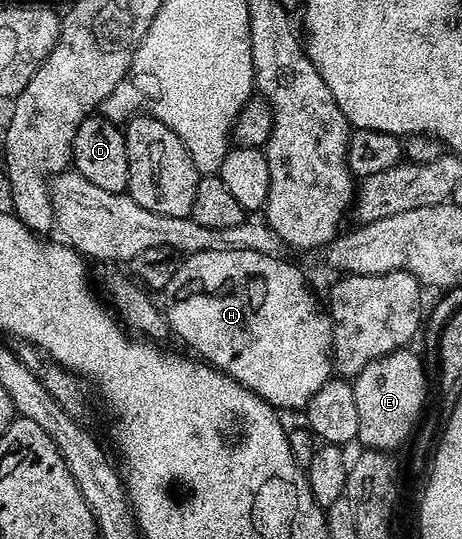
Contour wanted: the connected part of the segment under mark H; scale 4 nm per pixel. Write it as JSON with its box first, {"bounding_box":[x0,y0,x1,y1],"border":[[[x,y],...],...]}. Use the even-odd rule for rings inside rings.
{"bounding_box":[162,250,332,410],"border":[[[257,250],[190,253],[167,284],[162,293],[162,303],[165,305],[168,329],[176,332],[192,348],[192,353],[198,354],[212,368],[233,377],[250,392],[257,393],[272,408],[303,410],[317,390],[321,390],[321,386],[332,379],[332,323],[330,315],[324,309],[322,312],[318,302],[311,297],[311,288],[302,270],[283,259],[261,254]]]}

